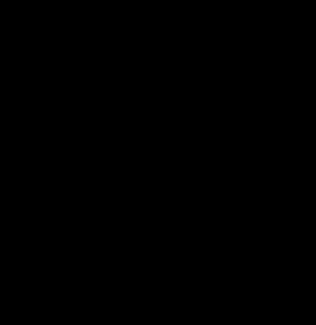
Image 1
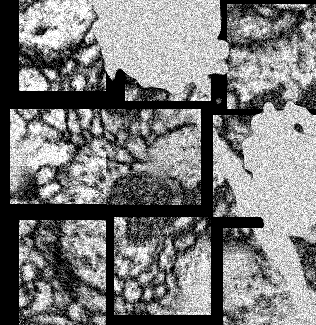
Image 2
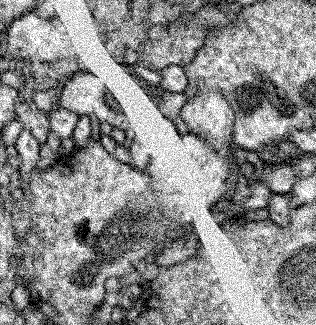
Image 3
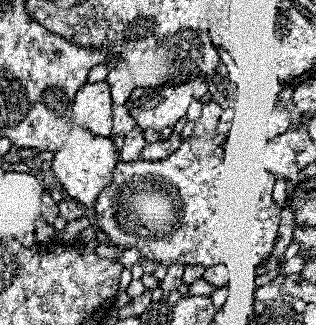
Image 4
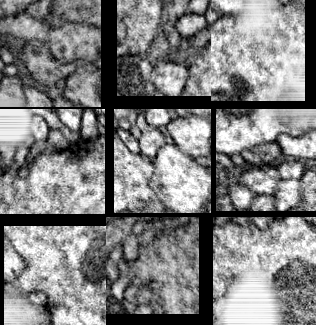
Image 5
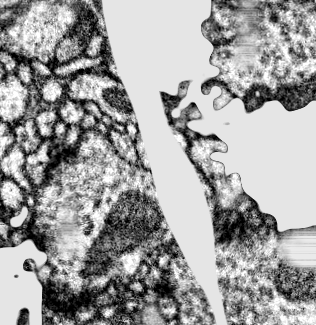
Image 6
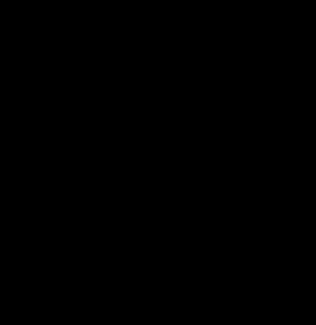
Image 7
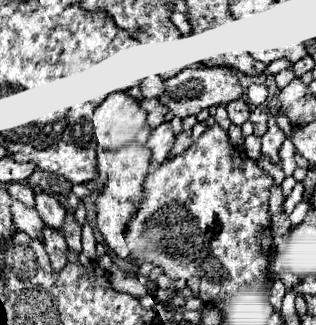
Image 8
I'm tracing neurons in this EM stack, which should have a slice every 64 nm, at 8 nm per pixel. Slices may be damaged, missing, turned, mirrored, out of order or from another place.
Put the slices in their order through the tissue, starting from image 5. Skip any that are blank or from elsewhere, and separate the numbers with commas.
5, 3, 8, 6, 2, 4

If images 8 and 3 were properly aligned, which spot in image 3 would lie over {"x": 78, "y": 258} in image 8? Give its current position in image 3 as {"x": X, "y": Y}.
{"x": 257, "y": 215}

